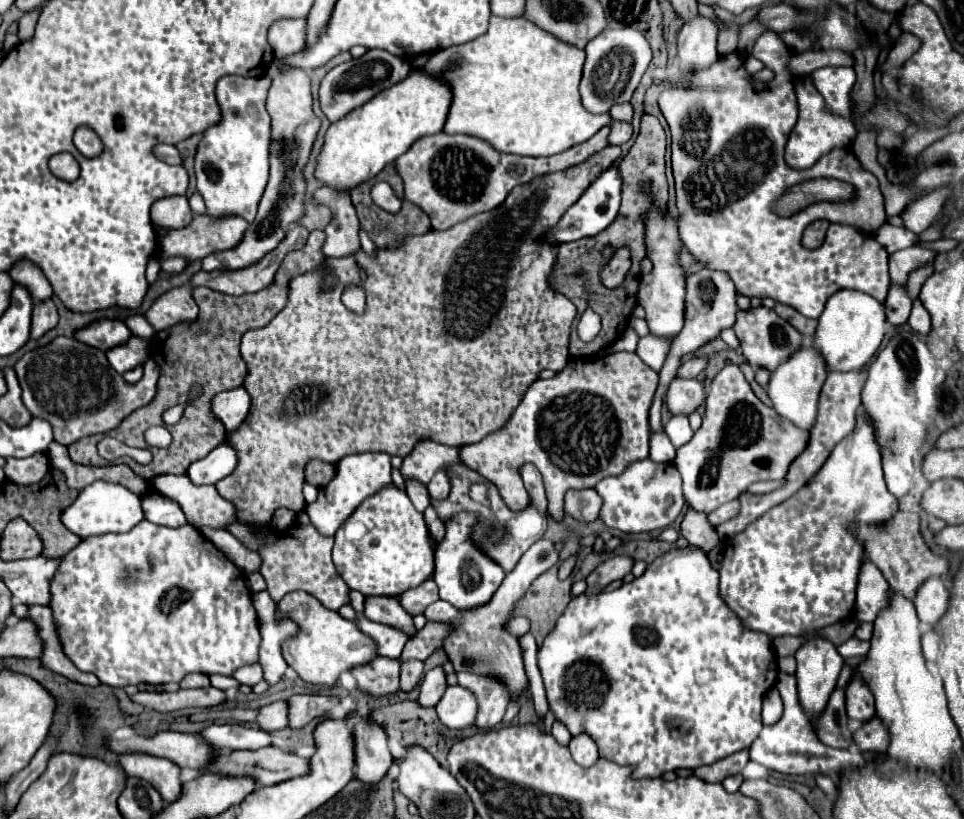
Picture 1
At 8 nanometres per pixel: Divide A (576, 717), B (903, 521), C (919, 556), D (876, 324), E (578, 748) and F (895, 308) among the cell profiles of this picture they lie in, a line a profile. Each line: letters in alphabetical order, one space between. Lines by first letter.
A
B C
D
E
F

